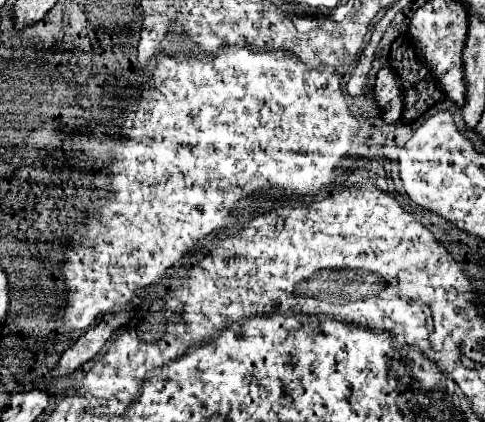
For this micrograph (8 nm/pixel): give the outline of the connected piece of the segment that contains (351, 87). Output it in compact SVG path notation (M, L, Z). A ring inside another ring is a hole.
M351 76L351 80L347 82L347 94L359 96L359 94L363 94L365 86L367 86L367 76Z

